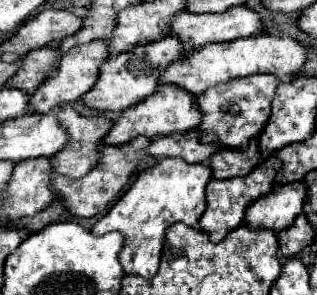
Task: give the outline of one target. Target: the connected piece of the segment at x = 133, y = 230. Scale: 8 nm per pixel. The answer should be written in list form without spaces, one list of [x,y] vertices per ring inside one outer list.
[[[180,157],[162,159],[154,167],[144,169],[132,187],[114,203],[114,207],[92,227],[96,235],[118,231],[126,243],[120,255],[120,263],[126,273],[152,279],[158,271],[160,253],[166,239],[166,229],[174,223],[198,225],[198,219],[206,211],[204,189],[212,179],[208,165],[190,165]]]

